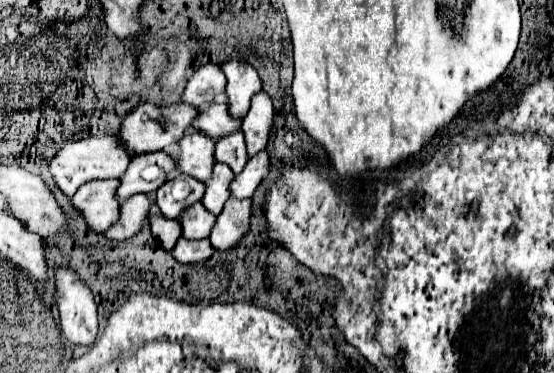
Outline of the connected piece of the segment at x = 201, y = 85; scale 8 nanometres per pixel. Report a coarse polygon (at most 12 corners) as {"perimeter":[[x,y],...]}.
{"perimeter":[[203,65],[187,81],[181,103],[199,109],[223,93],[219,65]]}

